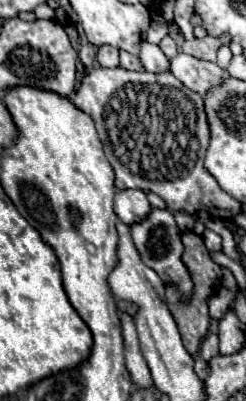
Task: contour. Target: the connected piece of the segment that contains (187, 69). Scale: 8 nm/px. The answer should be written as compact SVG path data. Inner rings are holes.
M183 52L173 56L169 62L171 62L171 74L177 80L181 80L189 90L199 92L201 96L205 96L205 92L211 86L221 84L227 76L227 72L223 68L219 68L217 64L197 60L197 58L183 54Z

